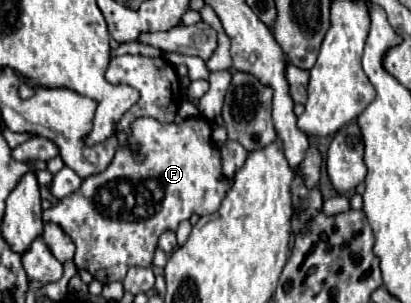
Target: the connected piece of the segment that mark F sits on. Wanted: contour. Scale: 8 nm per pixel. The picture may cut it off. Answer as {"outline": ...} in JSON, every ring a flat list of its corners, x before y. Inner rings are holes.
{"outline":[[191,117,179,125,165,125,155,119,137,119,135,127,131,127,129,147,117,149,115,159,103,173,83,179,79,191,59,199,53,207,43,211,43,221,61,225,61,229,77,243,77,269,89,271,103,285,119,281,125,277,129,267,151,265,161,233,177,231,179,223,191,219,191,215,203,217,217,213,225,193,233,185,233,179,223,175,221,151,213,145,211,131,213,123,207,117],[133,145,141,145,141,163,131,155]]}

